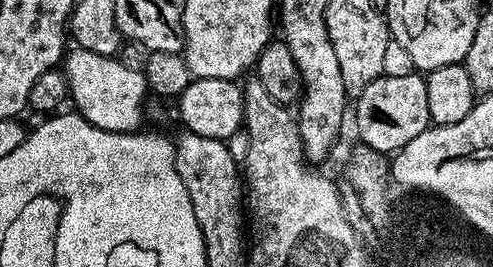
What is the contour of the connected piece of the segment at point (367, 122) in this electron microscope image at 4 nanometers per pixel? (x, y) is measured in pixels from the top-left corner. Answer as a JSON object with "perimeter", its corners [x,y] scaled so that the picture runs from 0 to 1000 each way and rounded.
{"perimeter":[[[842,273],[828,288],[787,288],[775,277],[769,296],[755,303],[734,341],[724,345],[722,371],[726,390],[714,401],[714,461],[726,472],[726,506],[753,554],[759,573],[805,573],[815,562],[836,513],[852,513],[876,472],[872,427],[868,423],[868,318],[854,277]]]}

